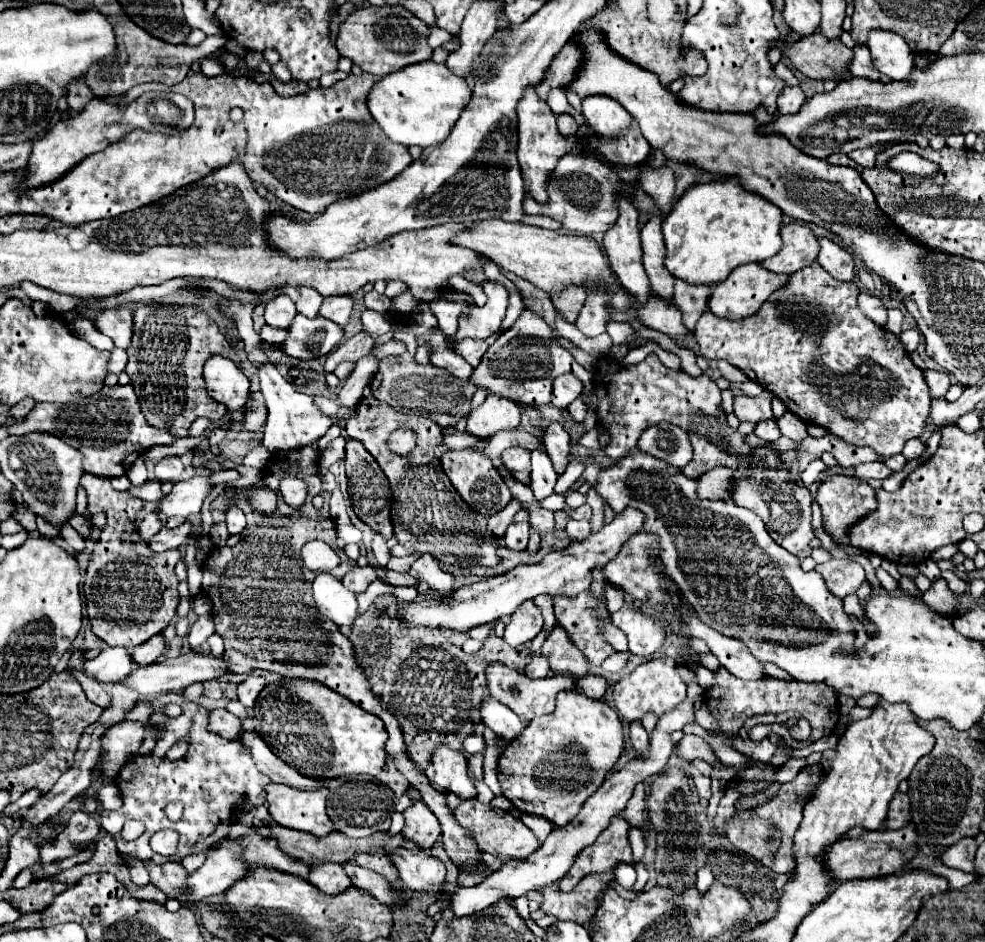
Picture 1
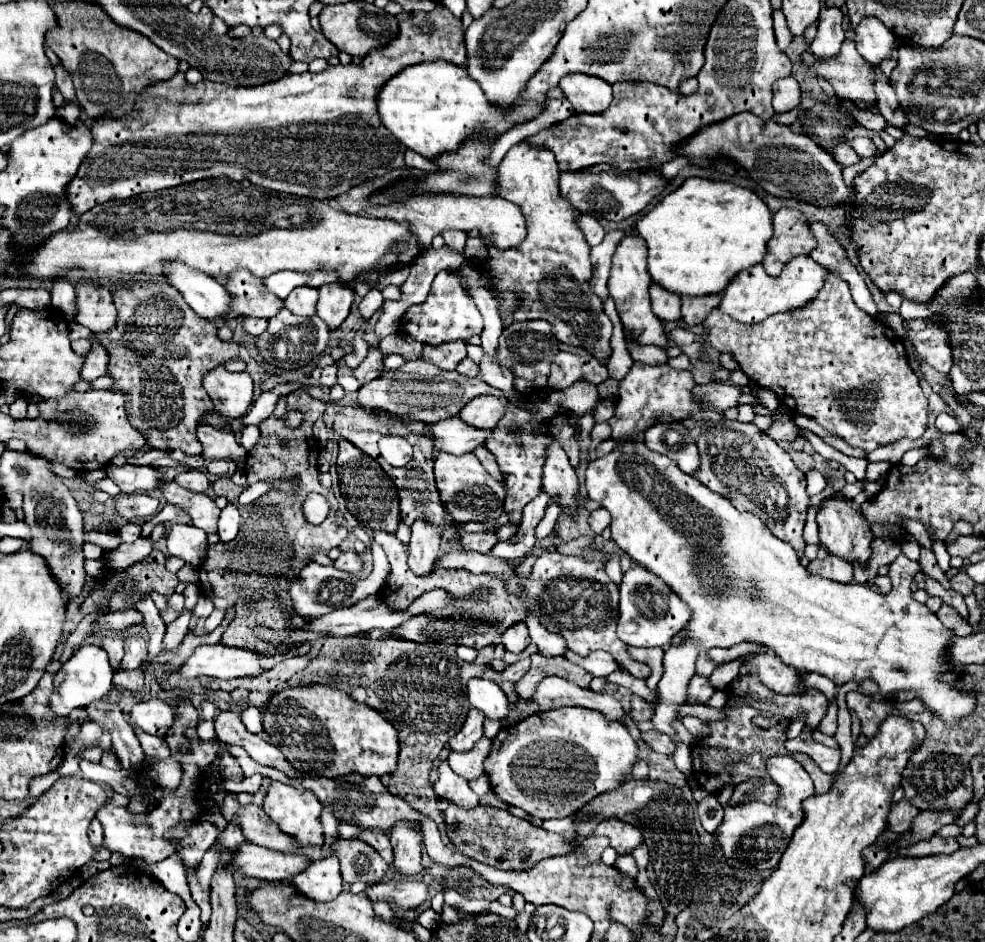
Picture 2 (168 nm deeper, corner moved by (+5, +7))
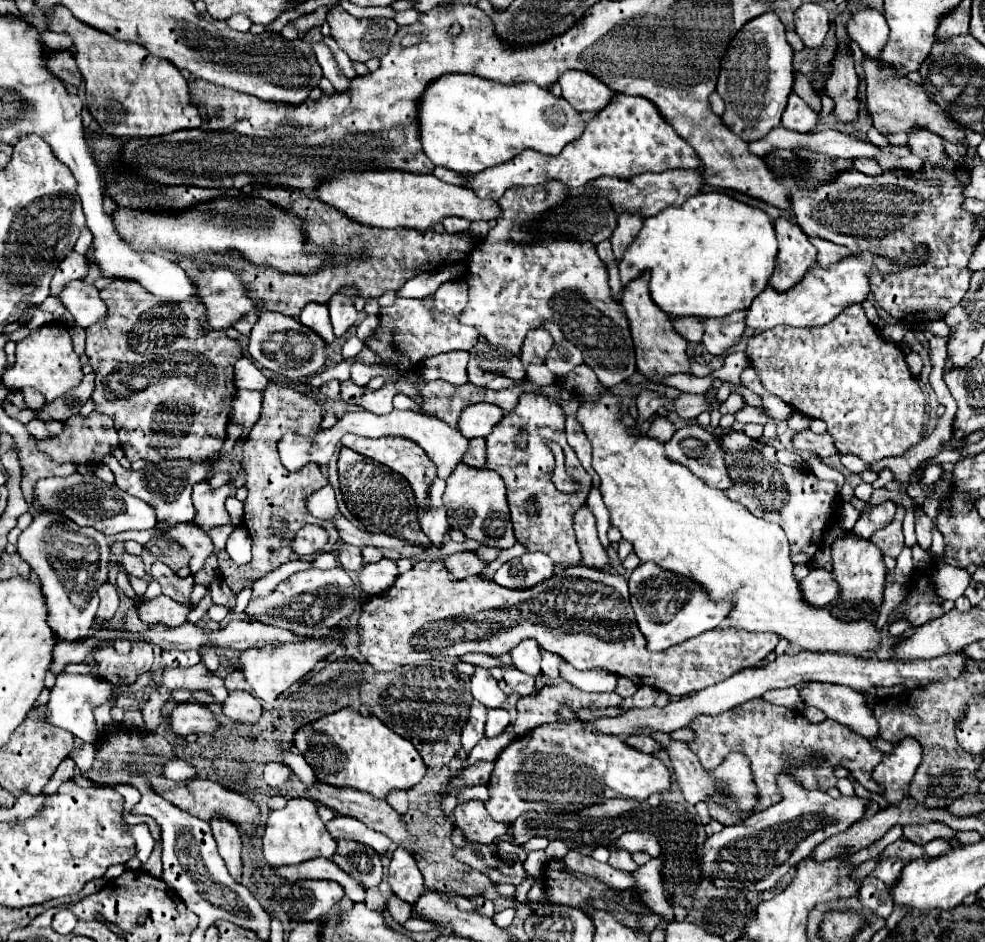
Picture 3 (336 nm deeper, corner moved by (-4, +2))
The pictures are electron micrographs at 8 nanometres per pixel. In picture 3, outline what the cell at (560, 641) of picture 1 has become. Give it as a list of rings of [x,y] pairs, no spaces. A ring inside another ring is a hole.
[[[537,675],[537,687],[535,687],[537,691],[527,695],[527,697],[521,697],[517,703],[517,721],[513,725],[513,733],[519,737],[523,737],[525,733],[531,733],[539,725],[557,721],[555,711],[559,705],[567,705],[575,711],[579,711],[579,709],[607,709],[607,707],[619,707],[621,705],[621,697],[617,693],[585,693],[585,691],[573,687],[571,683],[563,681],[563,679],[555,681],[555,685],[549,685],[549,677],[545,677],[545,683],[543,683],[543,677],[545,675]]]

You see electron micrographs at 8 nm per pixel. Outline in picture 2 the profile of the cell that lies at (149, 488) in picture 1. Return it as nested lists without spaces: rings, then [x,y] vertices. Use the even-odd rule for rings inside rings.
[[[162,482],[158,488],[168,502],[182,506],[190,514],[196,528],[202,528],[208,534],[214,534],[218,530],[216,524],[220,518],[220,508],[214,504],[214,500],[204,494],[190,492],[176,482]]]

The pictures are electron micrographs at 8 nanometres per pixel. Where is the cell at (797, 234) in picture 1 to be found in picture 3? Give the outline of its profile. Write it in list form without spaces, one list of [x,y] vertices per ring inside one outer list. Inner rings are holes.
[[[779,217],[775,221],[775,235],[779,241],[779,255],[775,271],[769,279],[769,287],[781,293],[801,281],[807,269],[815,263],[817,251],[813,249],[801,227],[785,217]]]

